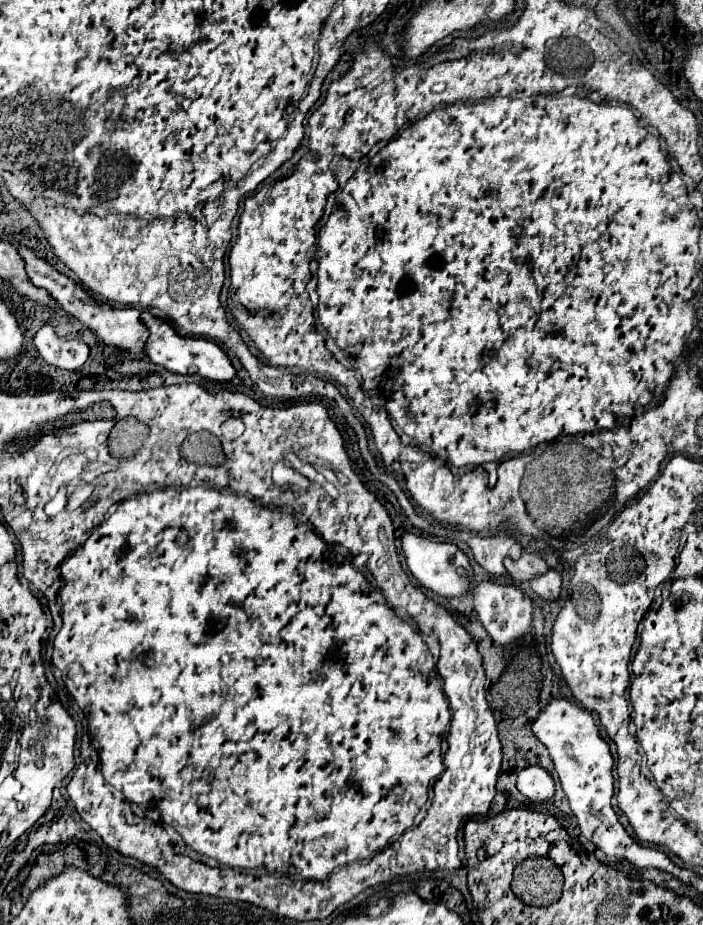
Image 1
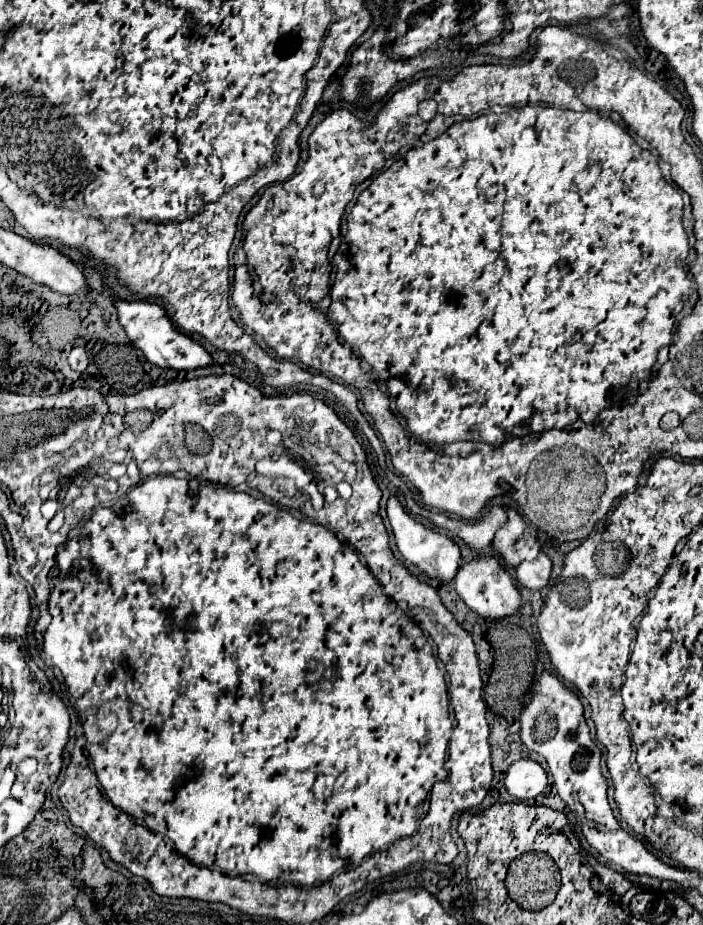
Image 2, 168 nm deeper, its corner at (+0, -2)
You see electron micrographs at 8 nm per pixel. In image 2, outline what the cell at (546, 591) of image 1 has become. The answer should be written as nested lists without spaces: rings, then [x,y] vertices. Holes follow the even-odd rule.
[[[540,552],[536,560],[518,564],[516,578],[522,586],[526,586],[530,590],[542,590],[548,584],[550,572],[552,572],[552,562],[544,552]]]

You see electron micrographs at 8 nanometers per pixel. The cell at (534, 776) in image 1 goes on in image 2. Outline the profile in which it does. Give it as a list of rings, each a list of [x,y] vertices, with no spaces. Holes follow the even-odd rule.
[[[530,758],[512,762],[506,772],[506,778],[504,778],[504,786],[506,786],[508,794],[512,794],[518,800],[536,798],[538,794],[542,794],[546,784],[548,784],[548,780],[546,780],[544,768]]]

